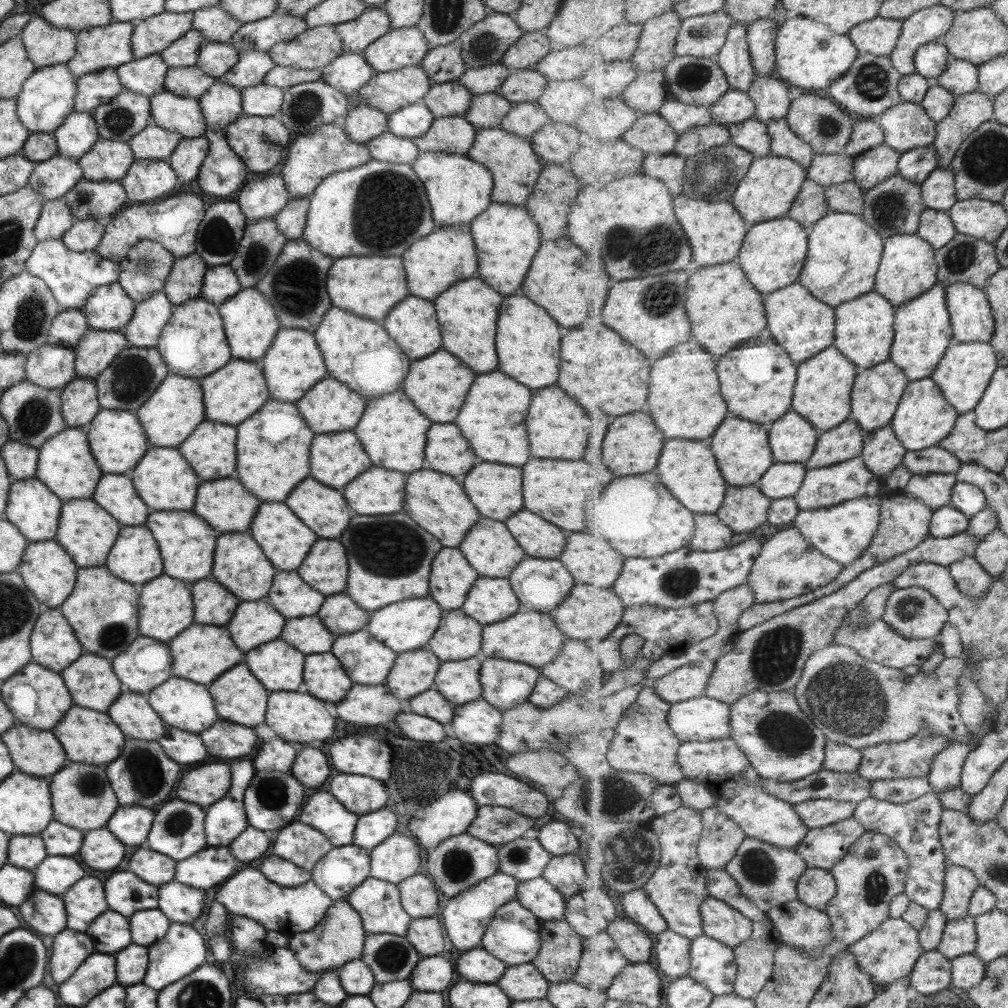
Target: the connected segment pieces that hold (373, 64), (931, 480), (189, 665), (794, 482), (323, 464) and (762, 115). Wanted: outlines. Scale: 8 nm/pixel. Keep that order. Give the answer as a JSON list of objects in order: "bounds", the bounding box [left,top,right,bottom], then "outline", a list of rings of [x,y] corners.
[{"bounds":[361,27,428,74],"outline":[[[417,27],[393,28],[377,38],[361,53],[374,74],[419,65],[428,47]]]},{"bounds":[904,473,957,510],"outline":[[[953,473],[917,474],[912,476],[904,490],[929,505],[929,508],[937,510],[951,504],[957,481],[956,474]]]},{"bounds":[167,623,243,686],"outline":[[[192,623],[167,644],[172,658],[171,676],[207,686],[222,672],[243,662],[241,652],[233,646],[233,642],[227,636],[228,630],[225,626],[215,628],[211,625]]]},{"bounds":[758,462,807,499],"outline":[[[776,462],[758,485],[761,492],[774,499],[794,497],[802,487],[807,471],[806,463]]]},{"bounds":[308,431,371,488],"outline":[[[353,431],[315,434],[308,452],[308,476],[329,488],[343,488],[358,474],[365,472],[371,464],[362,444]]]},{"bounds":[748,75,792,125],"outline":[[[778,75],[757,76],[748,91],[756,105],[754,118],[769,125],[773,120],[786,119],[792,108],[789,83]]]}]

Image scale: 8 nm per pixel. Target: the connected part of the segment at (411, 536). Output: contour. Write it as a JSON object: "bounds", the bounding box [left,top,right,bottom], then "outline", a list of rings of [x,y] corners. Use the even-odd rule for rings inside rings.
{"bounds":[339,514,441,612],"outline":[[[405,514],[353,516],[339,542],[345,548],[349,566],[343,594],[358,608],[371,612],[398,601],[428,597],[429,564],[441,544]]]}

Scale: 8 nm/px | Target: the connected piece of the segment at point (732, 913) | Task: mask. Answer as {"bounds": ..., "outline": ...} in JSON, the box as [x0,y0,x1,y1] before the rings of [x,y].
{"bounds":[701,896,754,948],"outline":[[[709,896],[701,905],[704,934],[736,948],[751,938],[754,921],[717,897]]]}

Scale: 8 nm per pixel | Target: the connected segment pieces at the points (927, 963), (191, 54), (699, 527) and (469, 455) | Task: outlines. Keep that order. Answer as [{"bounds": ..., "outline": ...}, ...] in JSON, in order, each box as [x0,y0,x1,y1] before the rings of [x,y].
[{"bounds":[909,950,952,994],"outline":[[[938,950],[925,951],[909,977],[920,994],[941,994],[952,984],[952,960]]]},{"bounds":[158,28,204,68],"outline":[[[190,28],[181,38],[174,40],[158,55],[168,68],[194,66],[201,44],[204,42],[200,32]]]},{"bounds":[689,514,735,552],"outline":[[[696,514],[696,534],[689,546],[693,550],[713,552],[725,549],[735,536],[734,530],[715,514]]]},{"bounds":[425,424,473,476],"outline":[[[433,424],[427,430],[425,462],[435,472],[461,476],[467,474],[473,466],[473,452],[469,444],[459,436],[457,426]]]}]

